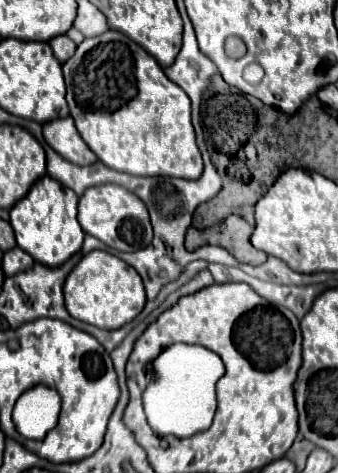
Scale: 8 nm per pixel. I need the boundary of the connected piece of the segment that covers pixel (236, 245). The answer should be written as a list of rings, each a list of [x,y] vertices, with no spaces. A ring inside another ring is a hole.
[[[227,216],[219,224],[199,230],[199,228],[189,228],[185,236],[185,248],[195,250],[205,244],[217,244],[227,248],[239,262],[247,264],[263,264],[267,254],[263,250],[257,250],[249,244],[253,228],[241,218],[241,216]]]

